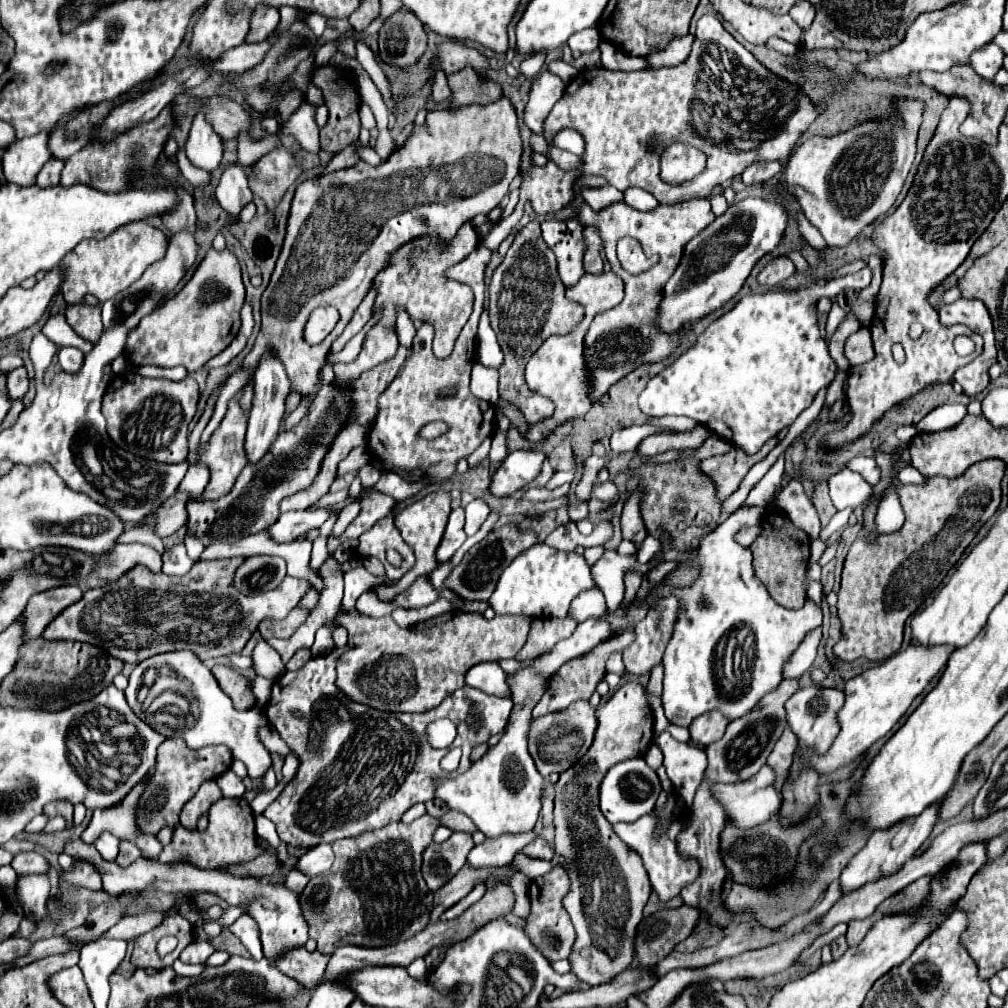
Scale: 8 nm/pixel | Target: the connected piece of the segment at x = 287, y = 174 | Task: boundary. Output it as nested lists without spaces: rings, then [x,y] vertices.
[[[277,148],[257,162],[249,178],[249,188],[253,196],[263,198],[267,208],[273,210],[279,204],[281,196],[287,192],[287,188],[299,176],[301,176],[299,158],[285,148]]]

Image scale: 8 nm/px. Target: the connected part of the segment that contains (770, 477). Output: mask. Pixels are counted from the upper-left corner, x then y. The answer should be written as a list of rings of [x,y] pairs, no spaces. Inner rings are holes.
[[[785,452],[771,466],[771,470],[753,486],[753,490],[749,492],[749,496],[747,496],[747,500],[743,504],[761,506],[761,508],[765,508],[767,504],[773,504],[777,494],[779,494],[779,490],[781,490],[783,472],[785,472]]]

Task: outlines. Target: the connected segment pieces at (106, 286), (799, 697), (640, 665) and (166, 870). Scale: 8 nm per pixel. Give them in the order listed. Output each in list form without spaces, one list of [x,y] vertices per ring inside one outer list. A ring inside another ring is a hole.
[[[147,222],[127,224],[119,230],[115,230],[105,240],[83,240],[83,244],[79,244],[75,248],[75,252],[67,254],[61,260],[61,266],[67,268],[65,270],[67,280],[63,282],[63,288],[61,288],[65,302],[67,304],[81,302],[81,298],[85,294],[93,294],[99,302],[113,298],[115,294],[123,292],[129,284],[139,280],[139,276],[143,276],[143,272],[153,262],[161,260],[167,252],[167,244],[169,244],[169,240],[163,234],[163,230],[159,230]]]
[[[809,686],[809,688],[797,690],[785,702],[785,710],[787,710],[787,722],[795,732],[799,744],[805,748],[815,748],[817,752],[827,752],[827,748],[831,746],[831,740],[835,740],[835,736],[839,734],[839,722],[835,720],[835,712],[839,712],[843,702],[845,702],[843,690],[837,690],[837,688]]]
[[[667,596],[647,612],[647,616],[635,626],[635,640],[631,648],[623,650],[625,670],[633,676],[649,672],[653,666],[661,664],[665,646],[673,632],[673,622],[677,616],[679,602]]]
[[[81,840],[67,842],[65,854],[77,858],[77,860],[87,860],[99,868],[101,878],[103,878],[103,890],[111,896],[121,896],[125,892],[135,894],[133,908],[147,904],[147,900],[155,898],[155,892],[159,894],[179,894],[179,892],[209,892],[227,902],[229,906],[247,906],[247,914],[257,920],[259,930],[261,930],[261,942],[263,942],[263,954],[267,960],[279,958],[285,950],[305,946],[307,942],[307,922],[301,912],[299,904],[299,894],[289,890],[285,886],[285,876],[283,874],[269,874],[269,876],[247,876],[247,878],[237,878],[231,876],[229,872],[219,872],[219,870],[199,870],[189,864],[175,864],[167,866],[161,862],[151,862],[137,858],[133,860],[127,868],[117,866],[115,862],[107,862],[101,858],[101,854],[91,846]]]

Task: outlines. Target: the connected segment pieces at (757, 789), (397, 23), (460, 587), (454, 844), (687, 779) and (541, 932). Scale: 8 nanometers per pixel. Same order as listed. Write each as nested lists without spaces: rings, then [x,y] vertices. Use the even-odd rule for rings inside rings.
[[[763,766],[755,776],[751,776],[749,780],[745,782],[735,782],[735,784],[715,784],[713,786],[713,794],[715,798],[723,804],[727,816],[729,816],[729,822],[733,822],[735,826],[739,828],[745,828],[745,830],[751,830],[753,826],[757,824],[763,824],[771,818],[771,814],[779,812],[781,808],[781,792],[777,792],[773,788],[773,780],[775,780],[775,774],[769,766]]]
[[[399,10],[379,32],[379,60],[383,64],[405,68],[415,64],[427,48],[427,32],[421,20],[407,10]]]
[[[513,524],[495,528],[483,542],[475,544],[463,556],[461,564],[455,570],[451,570],[451,574],[445,580],[445,588],[457,592],[461,598],[467,598],[467,600],[487,600],[491,596],[491,592],[495,590],[495,584],[497,584],[503,568],[507,568],[507,564],[511,564],[511,560],[519,552],[531,548],[533,544],[537,544],[535,532],[523,532],[523,530],[515,528]]]
[[[455,832],[449,840],[427,846],[423,852],[421,872],[431,892],[437,892],[443,884],[447,884],[447,880],[451,880],[451,876],[461,870],[473,846],[475,844],[471,840],[471,834],[465,832]]]
[[[661,732],[657,746],[663,750],[663,756],[665,756],[663,766],[667,768],[667,776],[671,778],[675,792],[679,794],[681,790],[684,800],[690,800],[689,803],[685,804],[685,807],[690,807],[695,790],[701,784],[703,772],[707,768],[705,750],[695,748],[691,744],[681,744],[681,742],[673,740],[669,732]],[[686,794],[690,794],[689,799],[686,799],[688,798]]]
[[[555,868],[547,876],[535,878],[529,886],[529,900],[531,900],[531,914],[529,924],[525,928],[525,934],[531,938],[531,942],[541,950],[541,954],[549,960],[563,960],[569,956],[569,942],[575,940],[575,930],[571,924],[571,918],[567,916],[567,910],[563,908],[563,896],[569,892],[569,876],[563,868]]]

